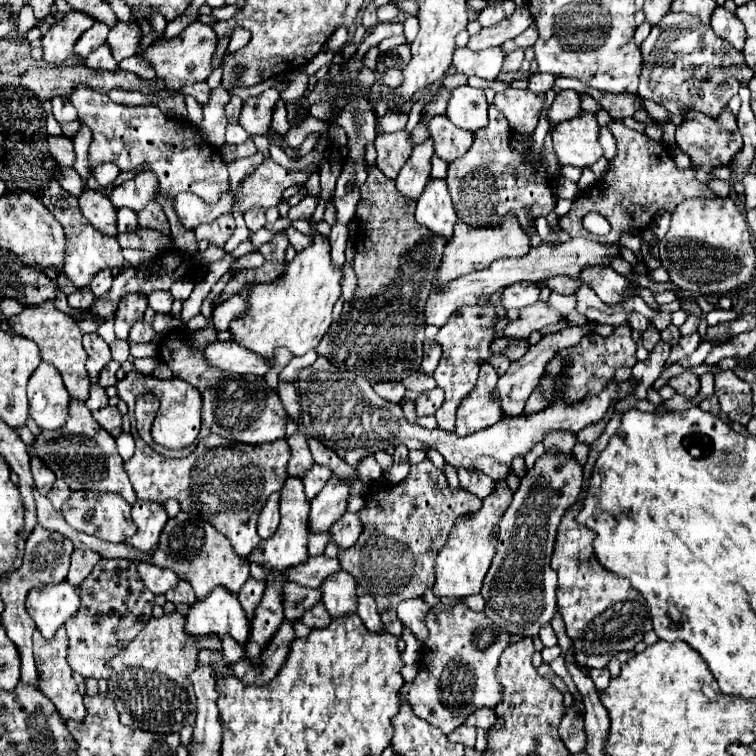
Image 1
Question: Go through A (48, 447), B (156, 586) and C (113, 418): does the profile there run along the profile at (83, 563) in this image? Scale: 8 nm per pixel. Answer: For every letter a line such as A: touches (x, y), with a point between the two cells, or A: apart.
A: apart
B: apart
C: apart

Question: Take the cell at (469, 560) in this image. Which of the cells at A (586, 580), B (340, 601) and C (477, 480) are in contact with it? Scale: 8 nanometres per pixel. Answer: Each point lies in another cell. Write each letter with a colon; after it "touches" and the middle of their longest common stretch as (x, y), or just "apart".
A: apart
B: apart
C: touches (492, 493)

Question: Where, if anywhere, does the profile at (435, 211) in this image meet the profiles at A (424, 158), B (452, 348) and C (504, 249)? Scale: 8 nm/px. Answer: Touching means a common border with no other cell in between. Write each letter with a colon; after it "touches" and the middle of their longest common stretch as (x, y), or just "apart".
A: touches (424, 187)
B: apart
C: touches (453, 232)

